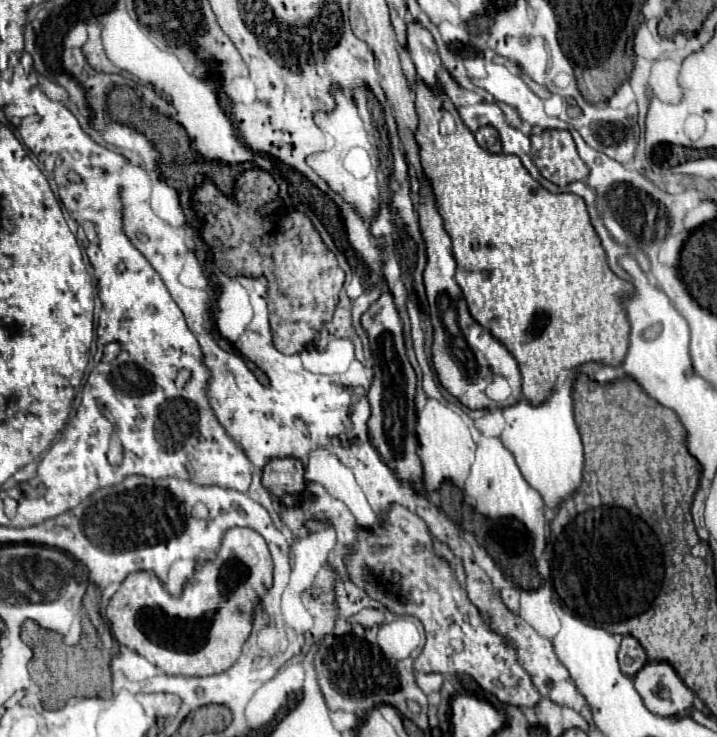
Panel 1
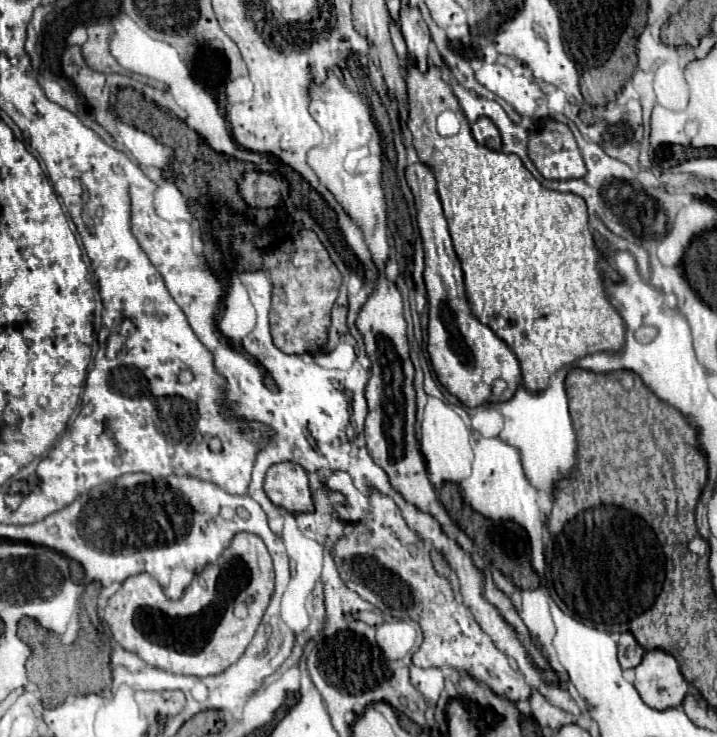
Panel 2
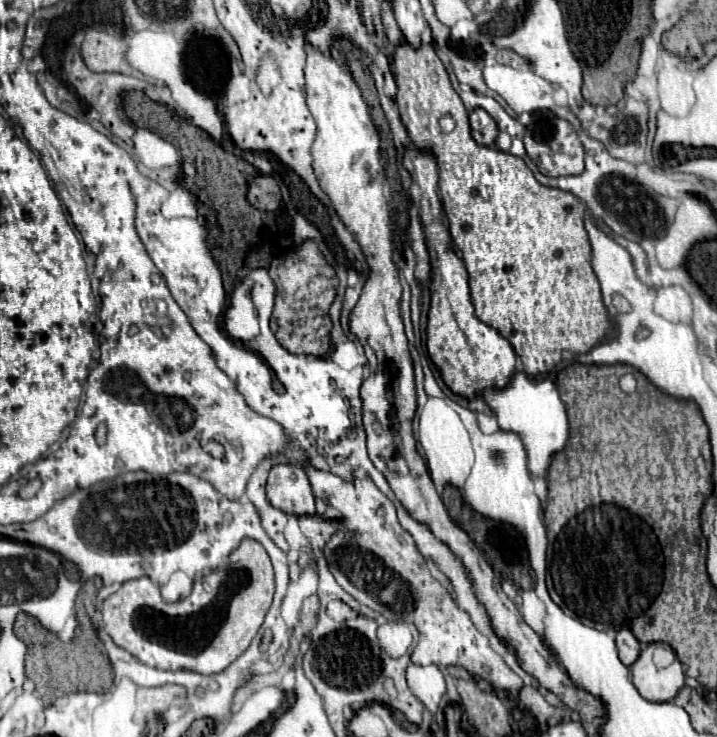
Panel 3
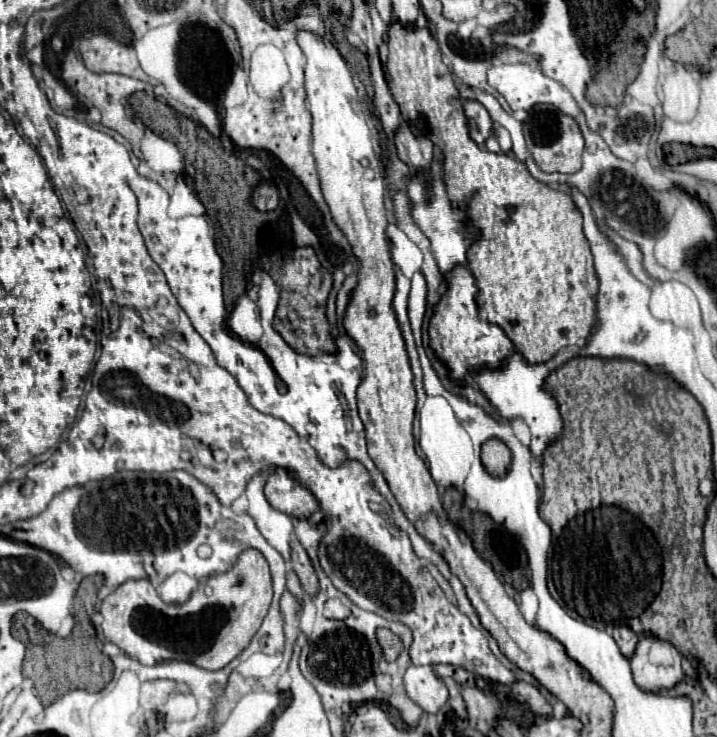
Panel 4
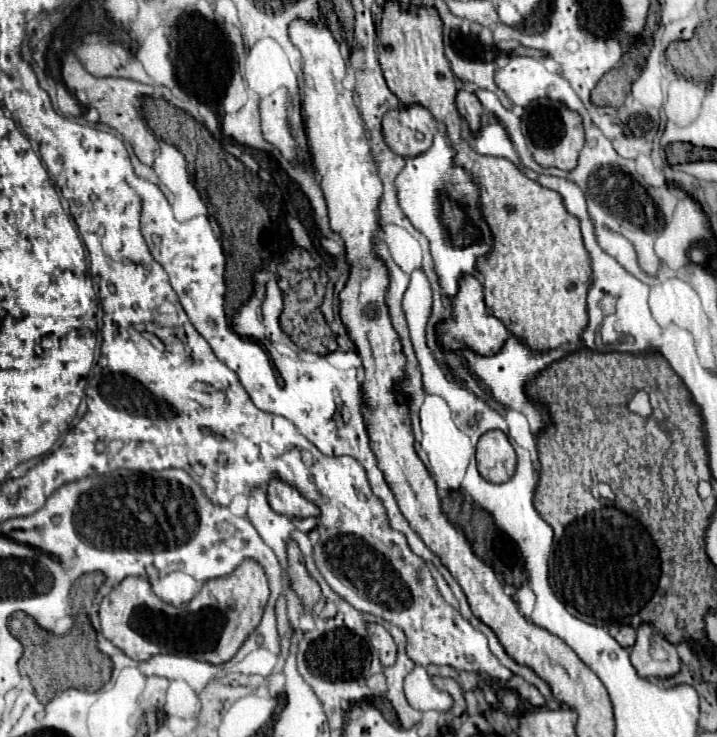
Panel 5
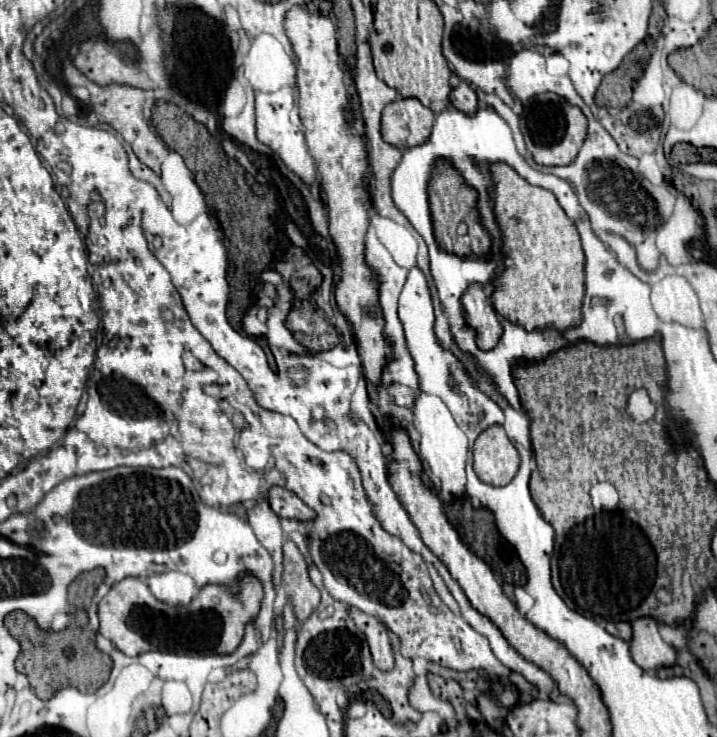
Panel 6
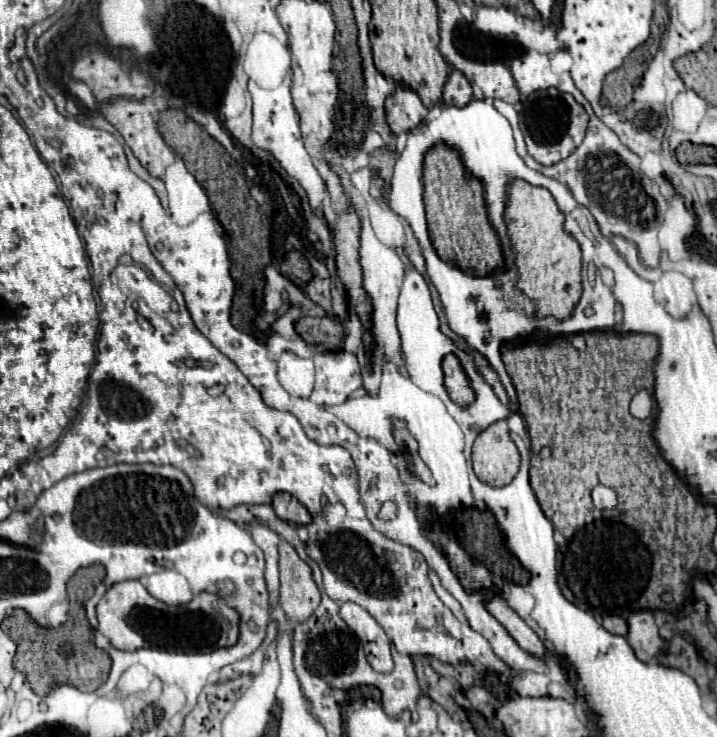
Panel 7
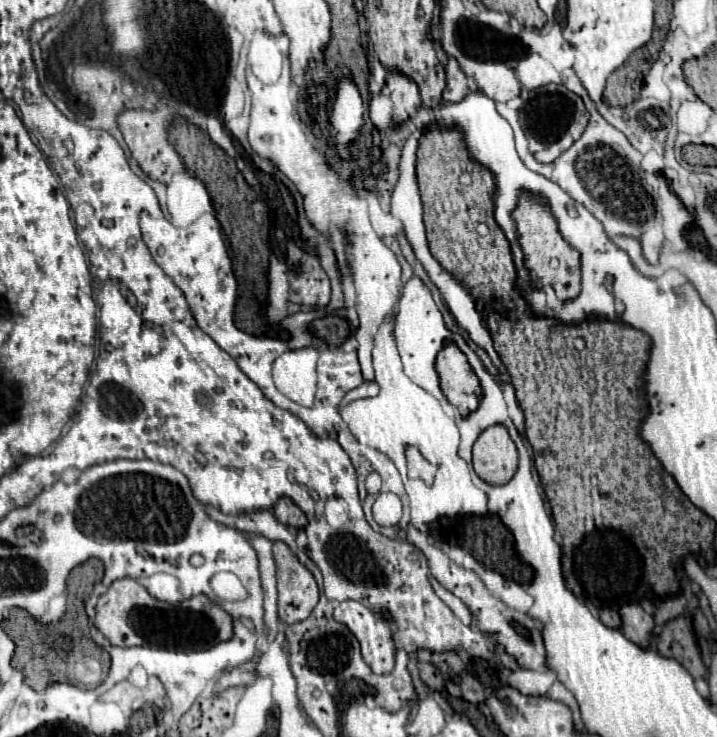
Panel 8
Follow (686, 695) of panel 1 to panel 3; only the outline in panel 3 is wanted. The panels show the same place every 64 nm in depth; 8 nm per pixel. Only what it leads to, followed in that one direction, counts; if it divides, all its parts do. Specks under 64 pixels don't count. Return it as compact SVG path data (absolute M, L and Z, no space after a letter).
M646 644L640 658L630 666L634 686L642 698L654 702L674 700L686 686L686 676L680 660L668 644Z

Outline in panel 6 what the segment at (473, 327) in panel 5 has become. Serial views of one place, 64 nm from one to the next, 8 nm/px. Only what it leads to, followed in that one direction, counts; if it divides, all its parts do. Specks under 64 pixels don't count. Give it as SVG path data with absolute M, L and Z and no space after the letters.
M472 284L470 292L462 296L462 310L466 312L466 320L474 324L474 332L478 332L478 348L494 348L498 336L502 336L502 324L480 284Z

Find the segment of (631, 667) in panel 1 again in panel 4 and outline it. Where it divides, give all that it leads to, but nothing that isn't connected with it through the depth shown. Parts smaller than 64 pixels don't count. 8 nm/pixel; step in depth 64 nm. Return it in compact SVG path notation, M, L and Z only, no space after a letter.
M620 626L620 628L614 628L614 640L622 652L622 656L630 658L636 650L636 644L638 644L638 636L628 628L628 626Z

